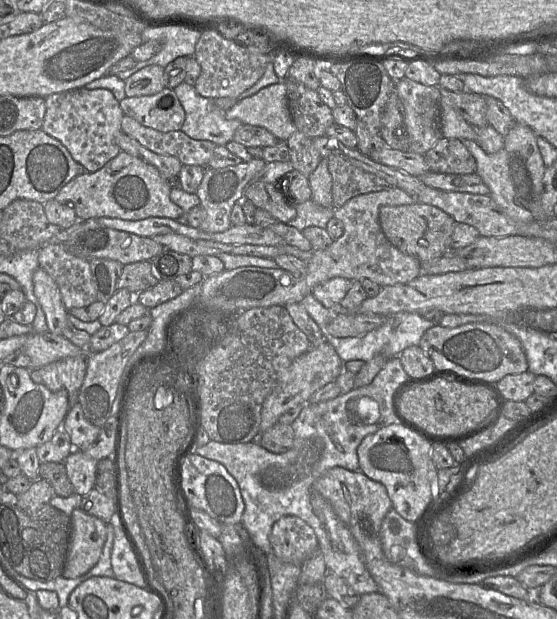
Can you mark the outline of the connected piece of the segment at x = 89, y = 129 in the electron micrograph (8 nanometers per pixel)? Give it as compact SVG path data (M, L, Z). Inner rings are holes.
M81 87L51 94L45 99L43 131L60 141L87 172L98 171L121 152L116 138L122 132L122 118L125 114L113 92L108 89L89 90Z

